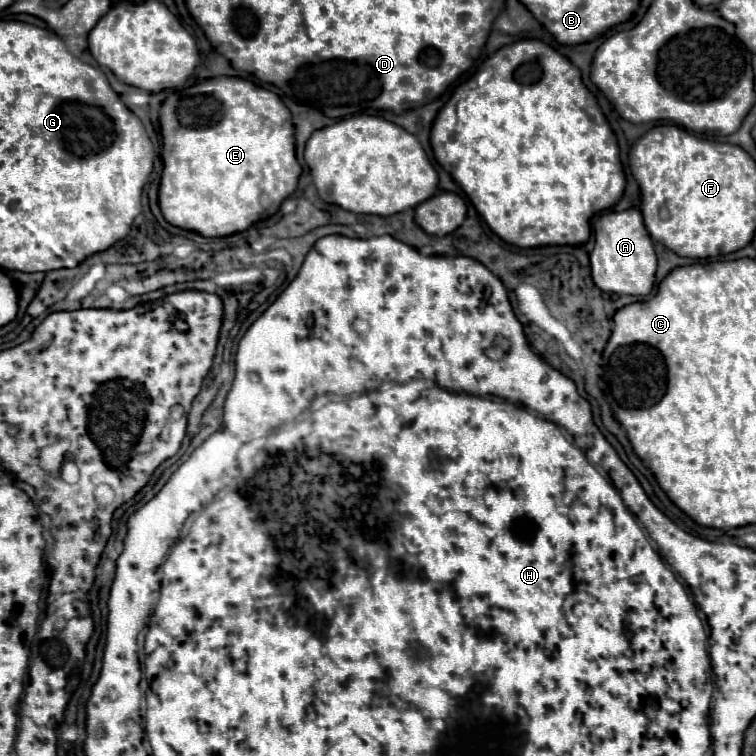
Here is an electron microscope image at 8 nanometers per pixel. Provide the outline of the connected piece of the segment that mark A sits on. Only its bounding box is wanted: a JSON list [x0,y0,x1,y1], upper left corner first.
[591,208,657,296]

